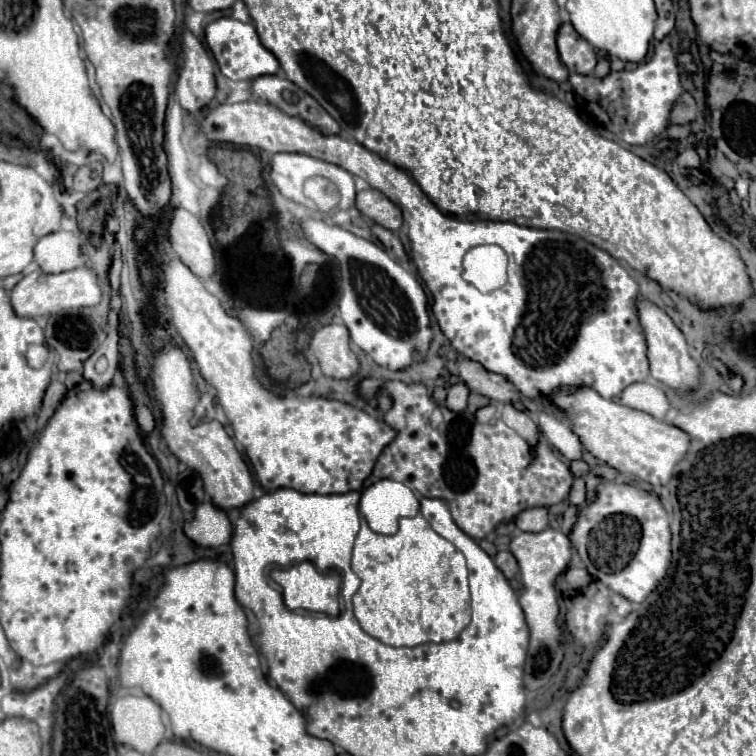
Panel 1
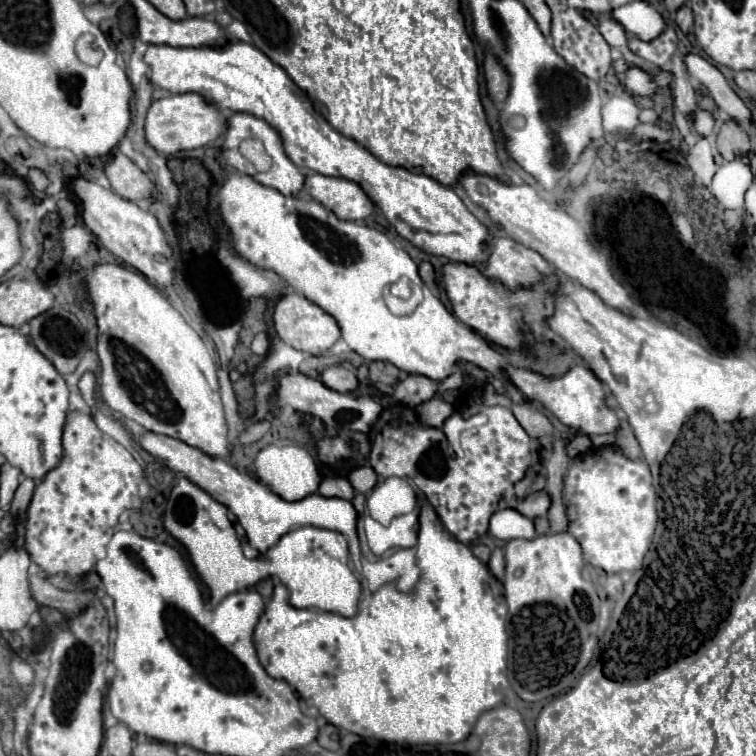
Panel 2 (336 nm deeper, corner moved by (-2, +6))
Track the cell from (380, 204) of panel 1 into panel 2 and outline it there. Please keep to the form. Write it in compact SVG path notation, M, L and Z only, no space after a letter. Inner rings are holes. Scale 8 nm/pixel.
M311 173L305 177L305 191L325 209L333 211L339 219L359 221L371 215L375 209L367 193L347 179Z

